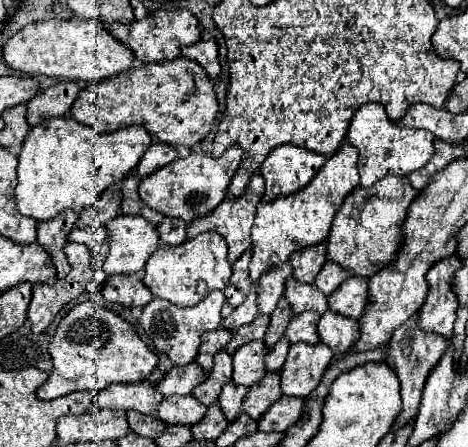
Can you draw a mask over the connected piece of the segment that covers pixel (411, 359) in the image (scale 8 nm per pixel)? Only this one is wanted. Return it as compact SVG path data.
M413 315L409 321L405 321L391 337L389 343L389 355L387 355L387 365L397 373L399 381L401 381L401 397L403 397L403 409L399 413L399 417L393 423L393 431L401 429L403 425L407 425L409 421L415 419L417 415L417 407L421 403L421 395L423 395L423 387L425 381L429 377L429 373L433 371L433 367L439 363L441 355L447 351L449 343L445 337L437 337L435 333L423 333L417 325L419 315Z

